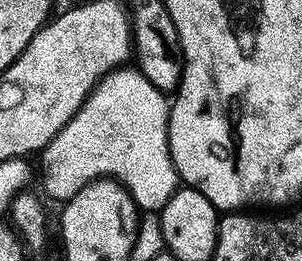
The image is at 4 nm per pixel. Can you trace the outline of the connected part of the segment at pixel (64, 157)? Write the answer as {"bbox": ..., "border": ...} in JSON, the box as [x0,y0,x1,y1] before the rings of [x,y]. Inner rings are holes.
{"bbox":[40,68,179,205],"border":[[[119,68],[107,75],[73,121],[40,154],[45,175],[42,194],[63,205],[91,183],[110,178],[127,188],[134,202],[145,202],[147,191],[173,195],[178,190],[179,178],[168,145],[170,108],[168,96],[136,68]]]}

